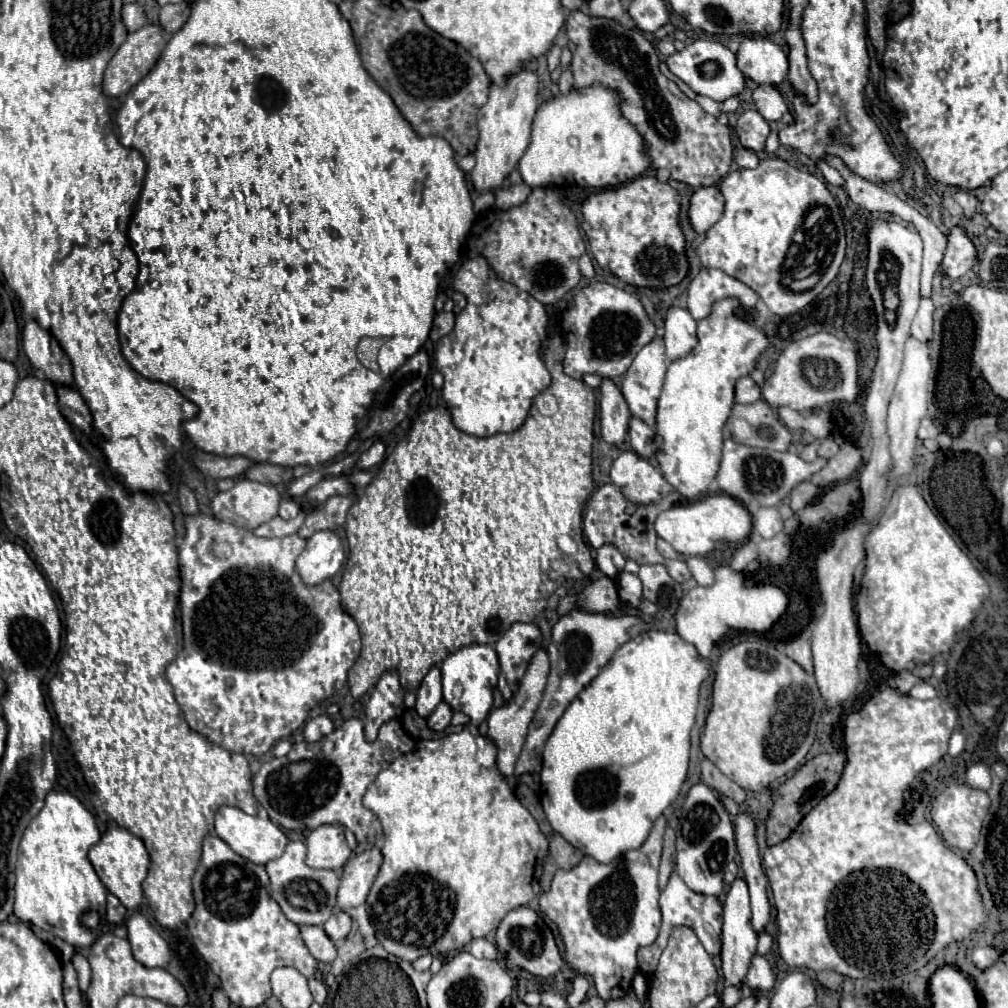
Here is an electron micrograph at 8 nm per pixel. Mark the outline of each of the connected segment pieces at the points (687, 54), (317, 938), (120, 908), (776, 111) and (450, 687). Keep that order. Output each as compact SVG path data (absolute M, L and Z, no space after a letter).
M695 40L693 44L685 46L681 52L671 54L665 60L665 64L671 70L671 74L675 74L679 80L683 80L695 94L709 96L717 102L737 96L745 88L745 78L743 78L741 70L735 66L735 54L715 40Z
M301 926L301 938L305 942L305 946L309 948L311 956L317 960L317 962L325 962L325 964L331 964L337 956L337 948L335 944L327 938L325 930L321 926Z
M109 894L109 896L107 896L107 920L109 920L111 924L121 924L121 922L125 922L125 918L127 918L125 906L119 902L117 896Z
M757 86L753 90L753 102L757 106L757 112L767 122L779 122L781 116L787 112L785 100L773 86Z
M471 644L459 648L457 652L449 654L441 662L441 680L443 680L443 700L455 710L463 712L471 718L471 724L479 726L493 704L493 688L497 686L499 676L499 660L491 646L487 644Z

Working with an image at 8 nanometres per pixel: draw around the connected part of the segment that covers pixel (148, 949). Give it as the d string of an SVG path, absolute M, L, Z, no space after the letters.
M135 912L127 918L127 940L131 942L133 956L147 968L165 968L169 962L169 946L149 920Z

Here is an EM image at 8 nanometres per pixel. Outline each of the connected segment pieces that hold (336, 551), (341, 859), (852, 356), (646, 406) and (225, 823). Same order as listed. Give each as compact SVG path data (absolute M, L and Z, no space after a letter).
M321 530L315 532L301 556L295 560L295 568L307 586L317 586L325 580L331 580L343 566L345 552L341 538L335 532Z
M323 824L309 832L307 840L307 866L341 870L351 856L339 824Z
M817 332L817 334L813 334L813 336L807 336L807 338L803 338L803 340L795 340L795 342L791 342L781 354L779 354L779 358L777 358L777 364L775 364L775 370L773 370L773 374L763 382L763 386L761 386L761 392L763 392L763 397L761 394L761 398L759 400L767 400L769 404L771 404L771 408L775 410L775 414L777 414L777 418L780 419L778 415L779 406L789 406L789 408L793 408L793 410L797 410L797 412L805 412L805 410L813 410L813 408L823 408L828 404L833 404L833 402L854 402L855 398L857 398L857 352L853 350L853 348L849 348L841 338L837 338L837 336L833 336L833 334L827 334L827 332Z
M661 338L649 342L627 370L621 394L631 410L631 416L655 426L655 404L659 400L667 372L667 356Z
M221 806L215 812L215 832L221 840L225 840L229 844L229 848L233 852L237 852L239 856L243 856L255 864L267 864L269 860L279 858L279 854L283 854L283 850L287 846L287 836L283 834L283 830L277 824L273 824L271 820L263 820L259 816L249 816L235 806Z

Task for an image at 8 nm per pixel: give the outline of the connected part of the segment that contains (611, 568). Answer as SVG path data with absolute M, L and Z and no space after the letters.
M607 544L607 546L601 546L597 550L597 556L595 556L595 562L597 562L597 568L609 576L609 578L615 578L623 572L623 566L625 566L625 558L619 554L619 550L615 550L615 546Z

